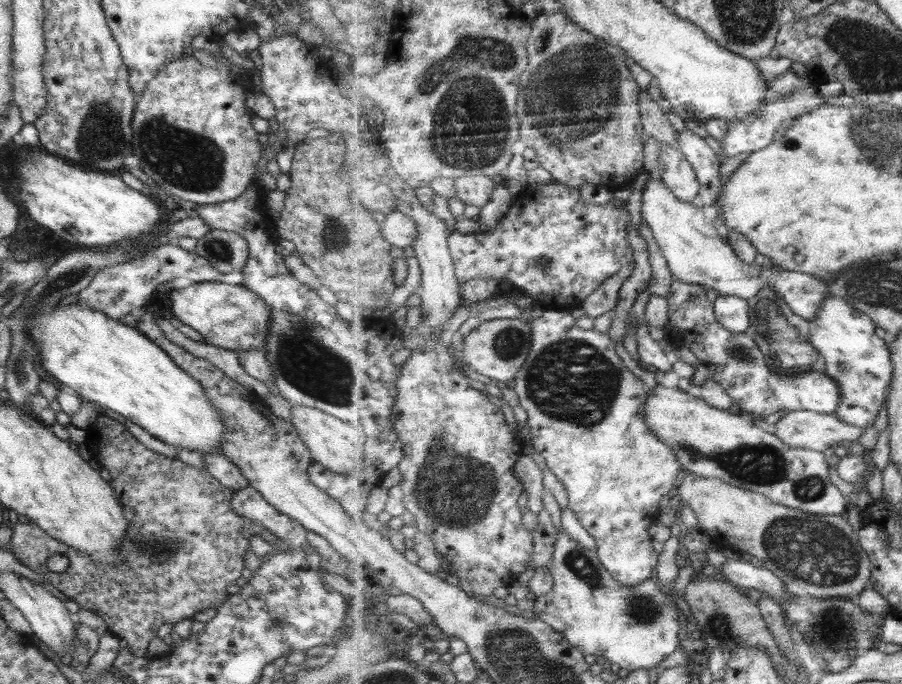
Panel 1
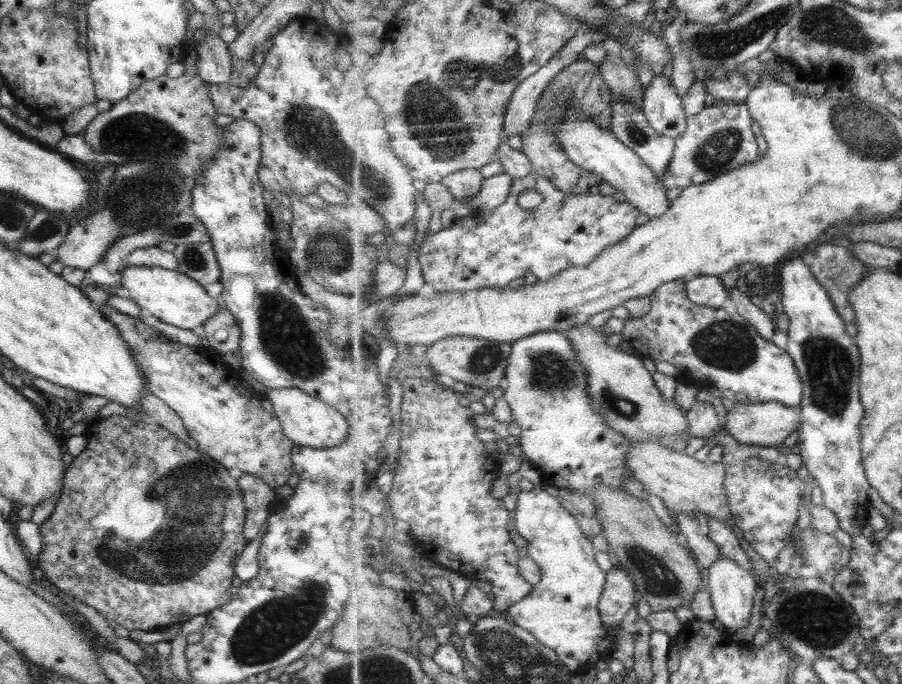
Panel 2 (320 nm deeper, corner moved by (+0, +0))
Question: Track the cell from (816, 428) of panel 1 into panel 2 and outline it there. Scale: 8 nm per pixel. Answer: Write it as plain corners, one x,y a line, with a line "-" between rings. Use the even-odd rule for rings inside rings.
780,402
736,404
731,412
727,412
726,420
725,432
738,443
761,447
777,447
795,440
799,428
801,428
801,410

